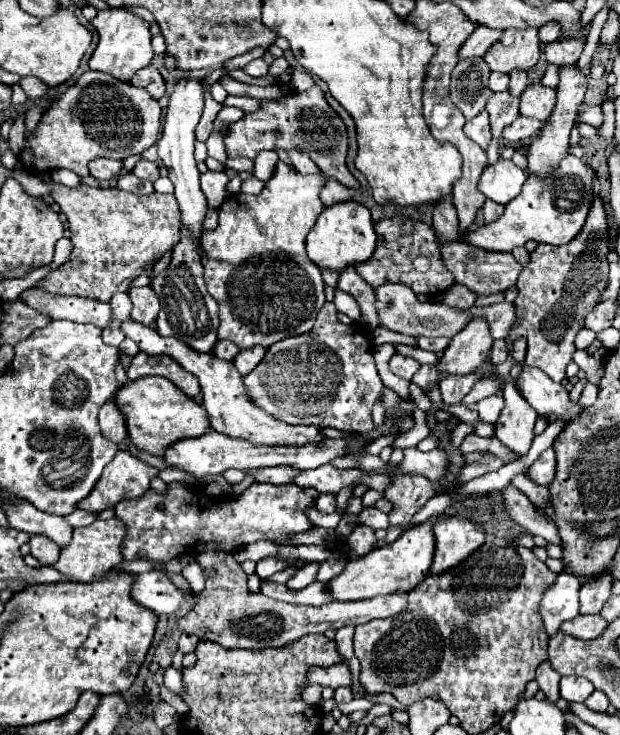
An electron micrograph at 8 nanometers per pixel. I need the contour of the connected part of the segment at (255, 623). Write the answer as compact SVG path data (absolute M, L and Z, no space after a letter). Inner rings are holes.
M210 550L202 552L196 562L200 564L200 568L214 572L206 578L206 588L196 594L196 606L182 620L178 620L178 630L182 634L196 634L202 640L220 642L220 646L224 648L276 648L312 632L326 632L328 628L338 630L346 624L358 626L374 618L390 618L404 612L404 606L408 606L408 594L404 592L356 602L332 602L320 608L278 602L266 598L264 594L254 594L248 590L246 572L240 568L232 554Z

